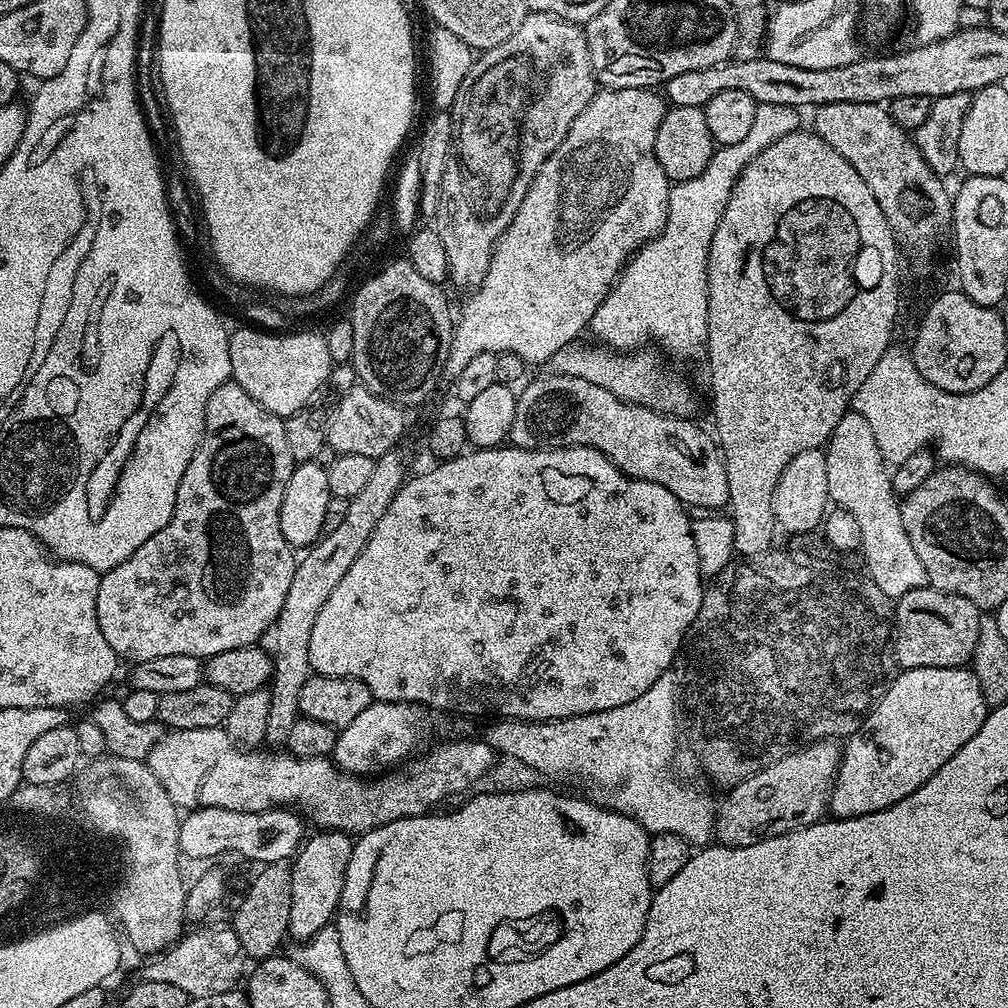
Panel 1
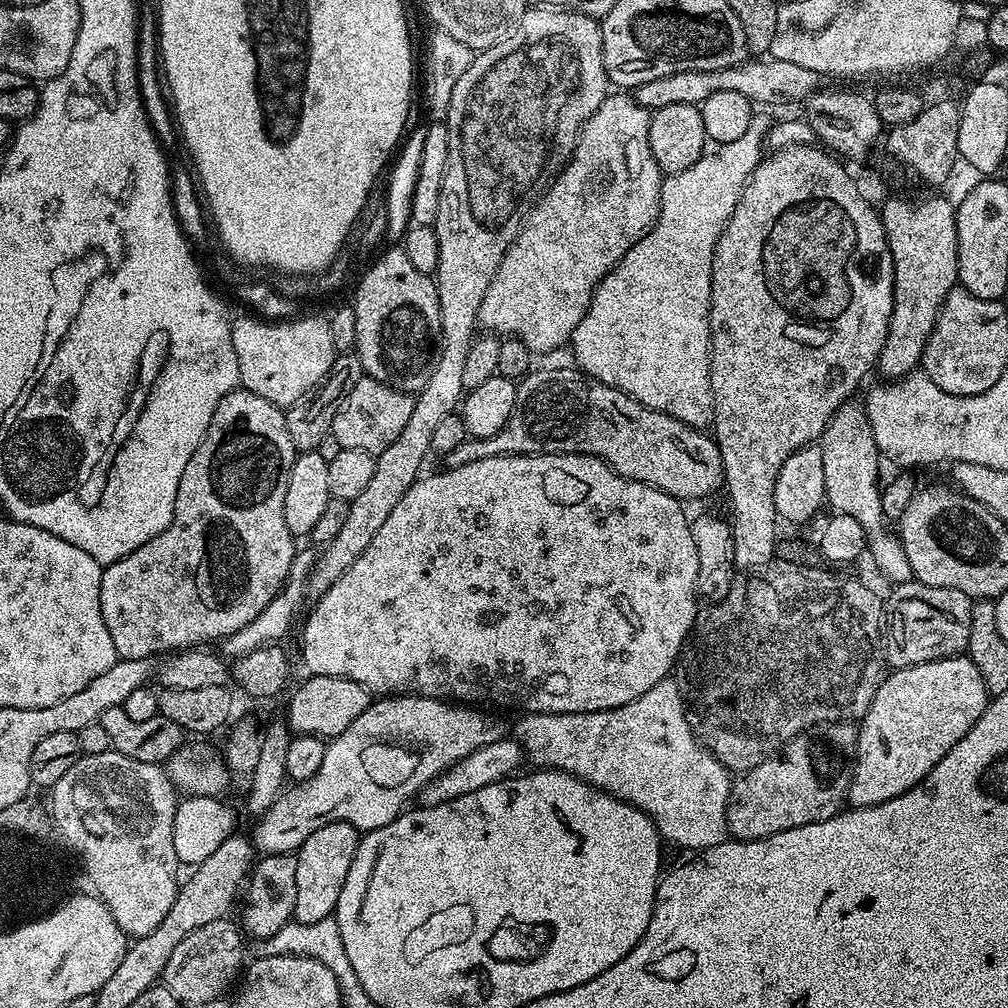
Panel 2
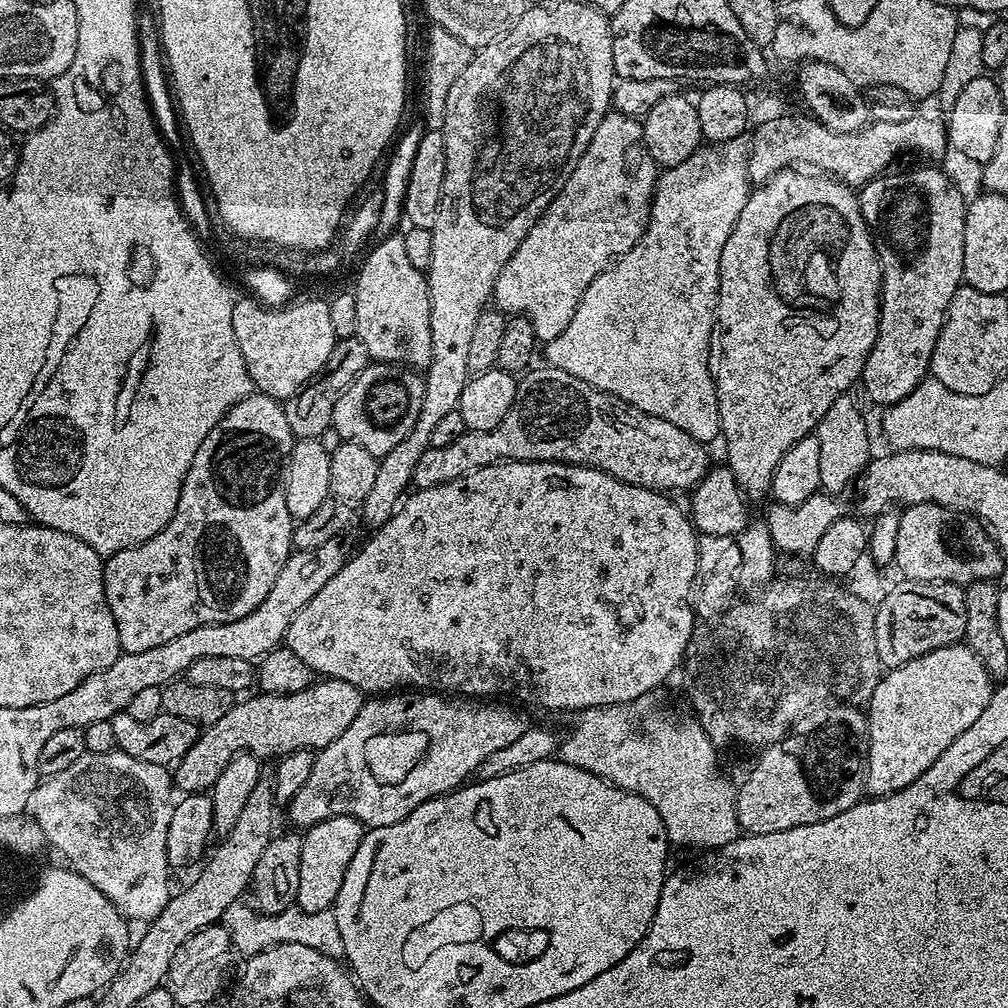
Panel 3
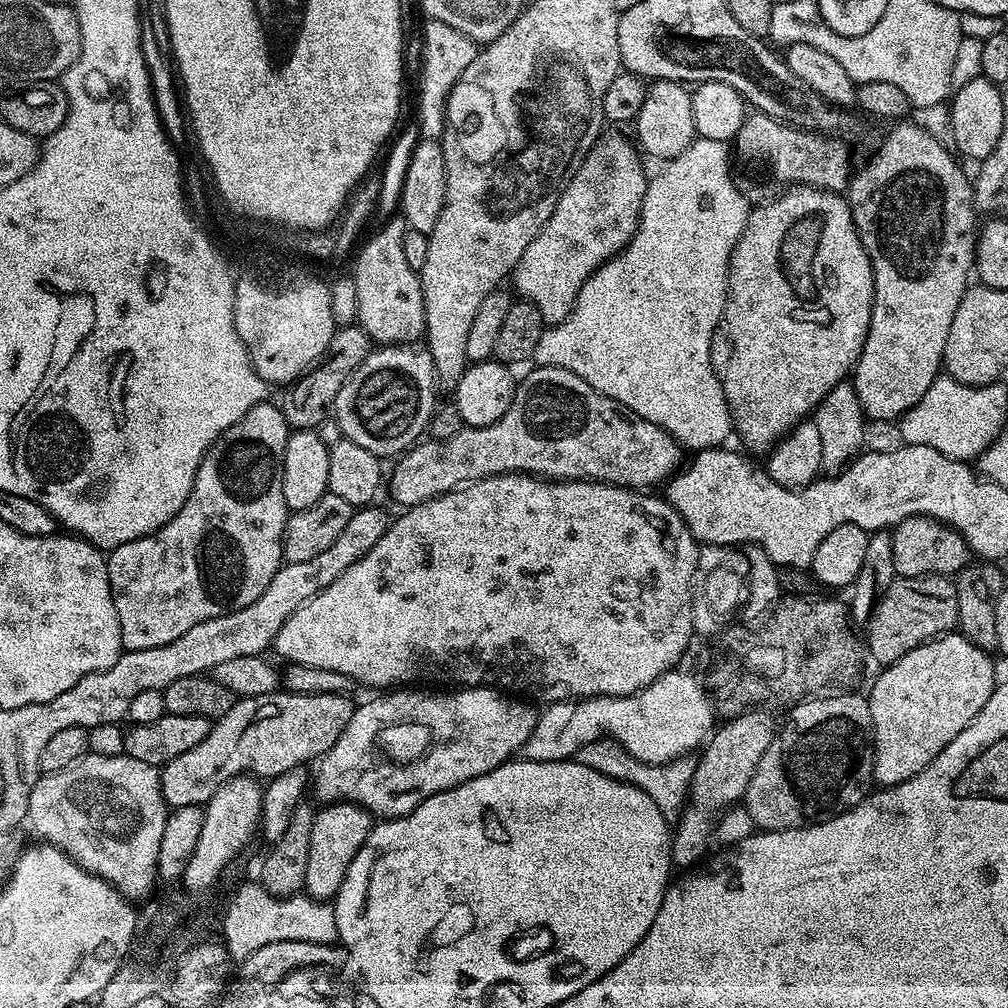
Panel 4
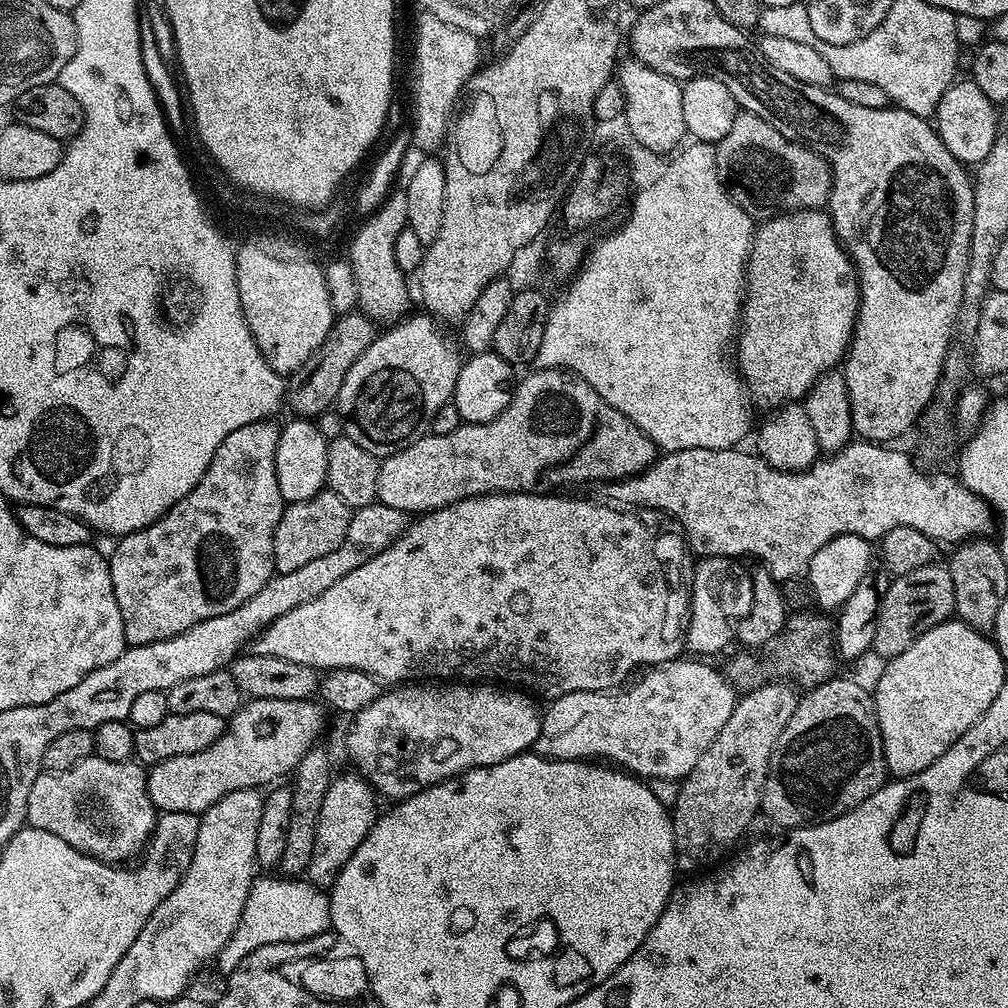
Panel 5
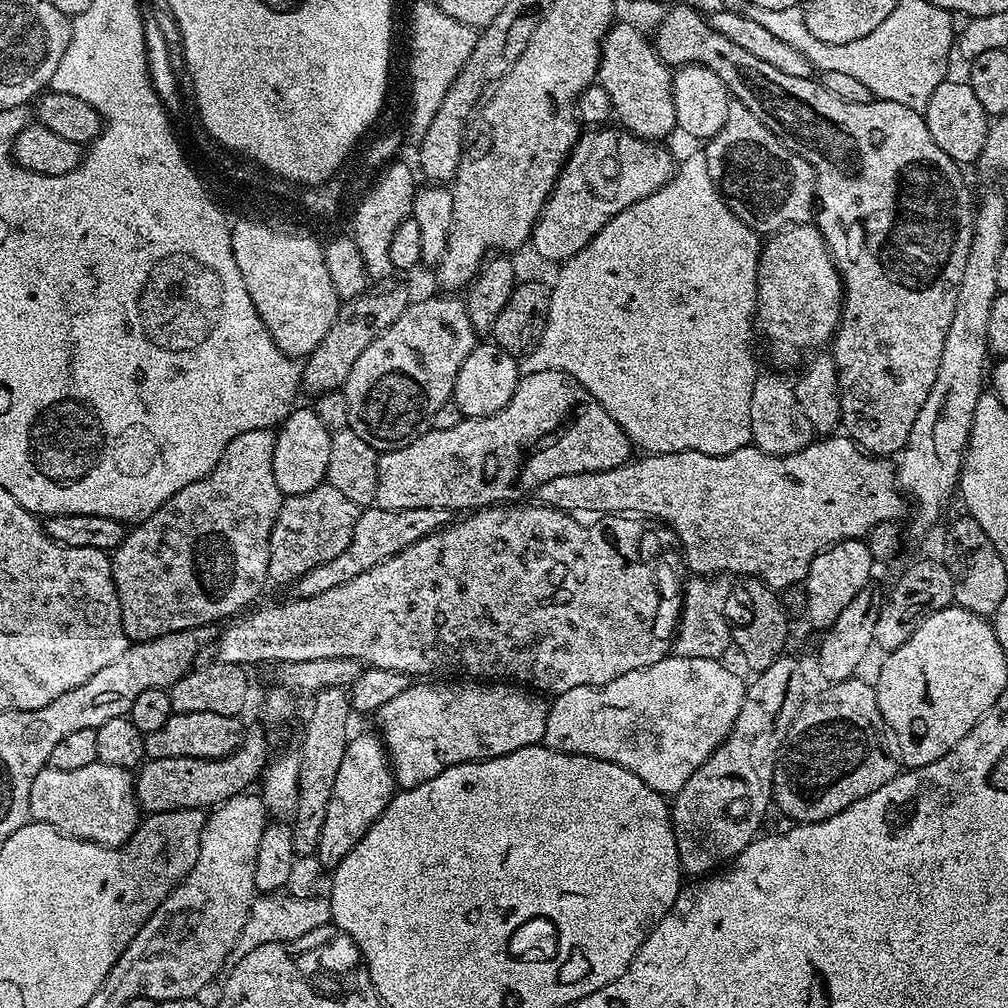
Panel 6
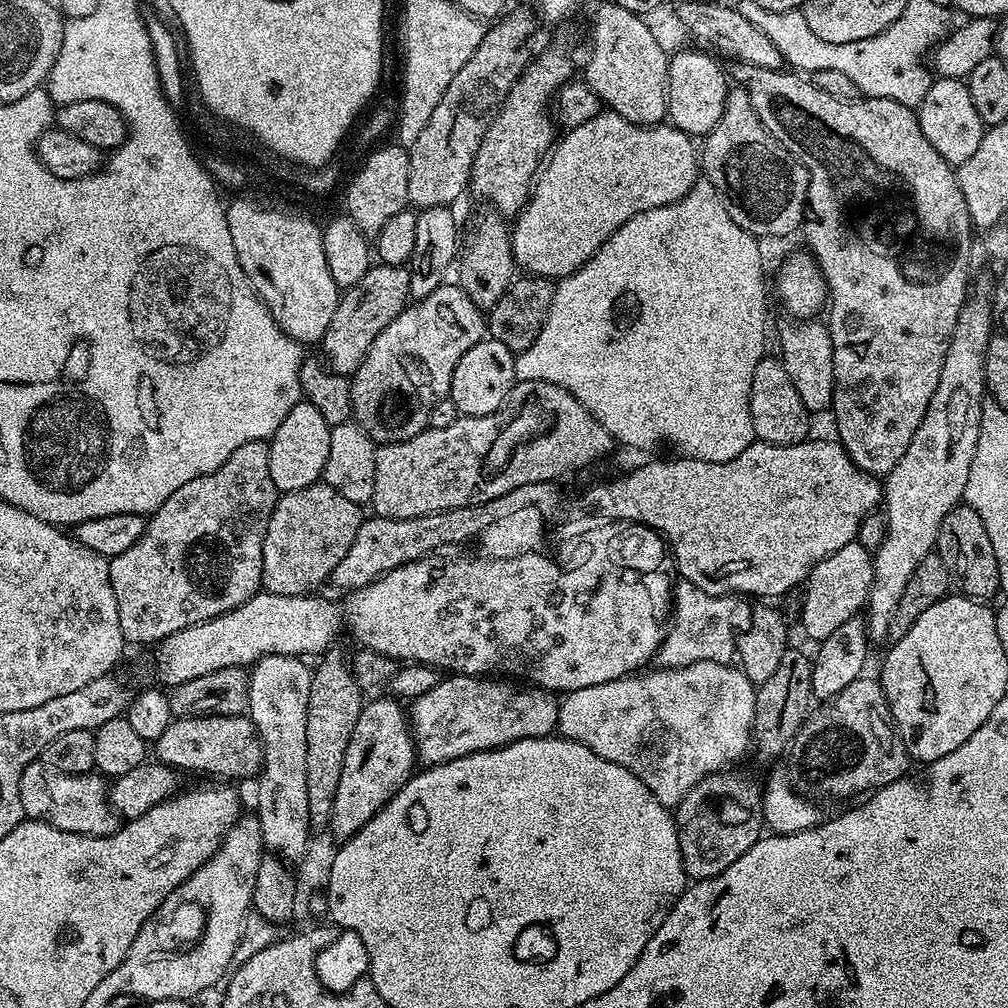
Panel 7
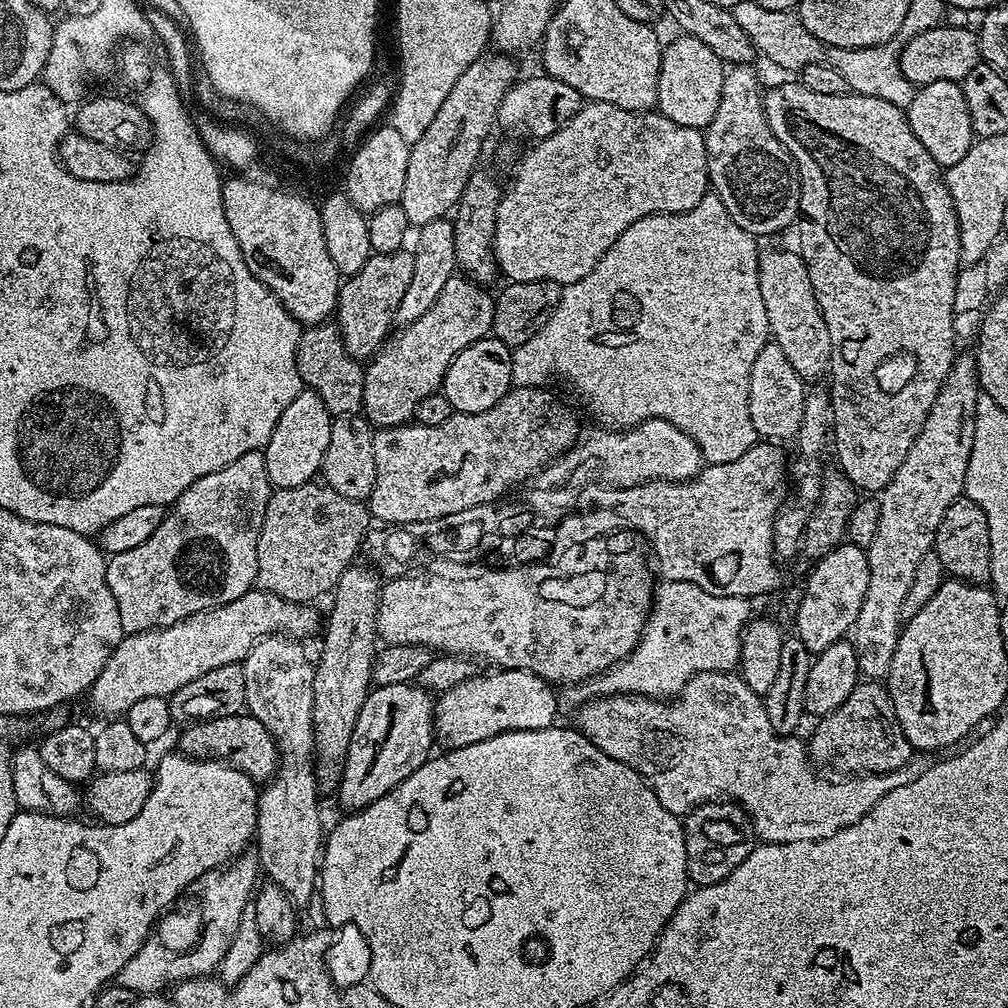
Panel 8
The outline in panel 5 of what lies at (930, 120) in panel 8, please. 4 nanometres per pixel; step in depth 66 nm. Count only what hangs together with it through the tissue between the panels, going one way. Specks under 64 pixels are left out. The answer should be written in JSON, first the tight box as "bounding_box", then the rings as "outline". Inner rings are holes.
{"bounding_box":[934,78,998,166],"outline":[[[960,78],[949,86],[946,94],[942,94],[942,98],[936,103],[934,127],[940,133],[946,150],[950,150],[950,154],[954,154],[954,158],[958,158],[965,166],[975,166],[984,161],[986,154],[990,154],[994,142],[998,139],[996,112],[998,112],[997,105],[992,104],[990,98],[986,98],[986,94],[982,94],[982,90],[978,90],[978,86],[971,78],[964,78],[964,80]]]}

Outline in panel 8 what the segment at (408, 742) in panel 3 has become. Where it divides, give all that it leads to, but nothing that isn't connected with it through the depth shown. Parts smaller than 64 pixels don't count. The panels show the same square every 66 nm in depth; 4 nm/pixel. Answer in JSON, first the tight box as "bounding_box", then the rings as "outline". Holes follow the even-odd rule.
{"bounding_box":[434,668,557,749],"outline":[[[517,668],[492,670],[489,676],[471,676],[466,682],[458,682],[458,686],[439,693],[434,704],[434,736],[449,749],[486,742],[486,738],[507,732],[542,730],[557,723],[556,708],[557,689],[538,678],[538,674]]]}

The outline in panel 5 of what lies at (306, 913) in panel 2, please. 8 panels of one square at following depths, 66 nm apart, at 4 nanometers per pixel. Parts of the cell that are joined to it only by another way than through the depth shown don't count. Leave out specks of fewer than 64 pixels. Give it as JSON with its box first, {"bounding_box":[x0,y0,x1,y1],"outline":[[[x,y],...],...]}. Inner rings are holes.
{"bounding_box":[306,772,378,889],"outline":[[[352,772],[345,776],[337,775],[326,790],[326,798],[322,798],[322,814],[318,814],[318,826],[314,834],[314,854],[310,854],[310,866],[306,873],[307,879],[317,888],[331,889],[338,874],[342,874],[346,862],[350,862],[354,850],[362,846],[366,834],[378,819],[377,793],[363,776]]]}

